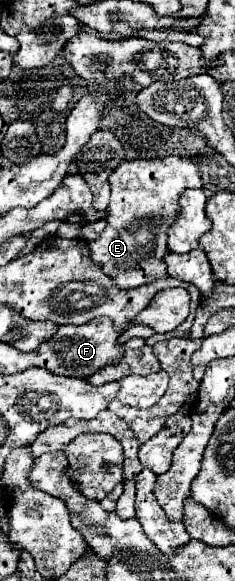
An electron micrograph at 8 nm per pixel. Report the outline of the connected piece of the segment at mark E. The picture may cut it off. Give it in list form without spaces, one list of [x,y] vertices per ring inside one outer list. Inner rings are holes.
[[[178,156],[158,160],[130,160],[122,162],[108,178],[112,198],[108,206],[108,226],[102,234],[88,242],[90,258],[102,264],[102,272],[110,274],[120,290],[132,290],[166,278],[168,270],[162,258],[168,252],[166,230],[178,212],[178,194],[186,188],[200,188],[200,172],[196,164]]]

